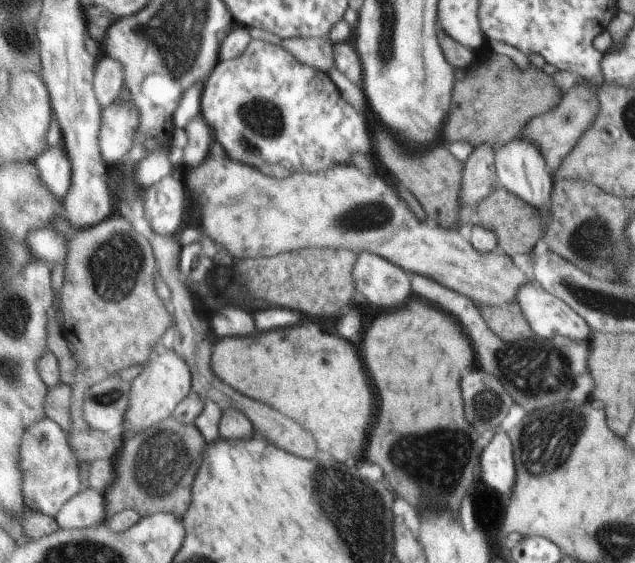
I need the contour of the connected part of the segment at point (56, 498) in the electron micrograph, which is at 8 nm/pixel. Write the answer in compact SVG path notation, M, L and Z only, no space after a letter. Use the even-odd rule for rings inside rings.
M46 417L36 423L35 427L31 427L23 440L24 492L27 509L56 518L62 507L85 489L81 483L79 467L79 459L69 443L69 436L59 423Z

